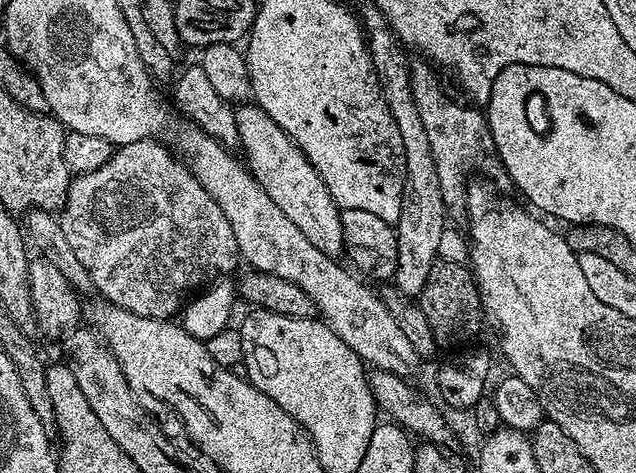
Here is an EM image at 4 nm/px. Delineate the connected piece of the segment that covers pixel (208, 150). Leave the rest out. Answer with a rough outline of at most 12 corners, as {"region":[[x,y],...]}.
{"region":[[212,132],[176,152],[250,270],[311,295],[366,366],[423,359],[356,272],[323,255]]}

